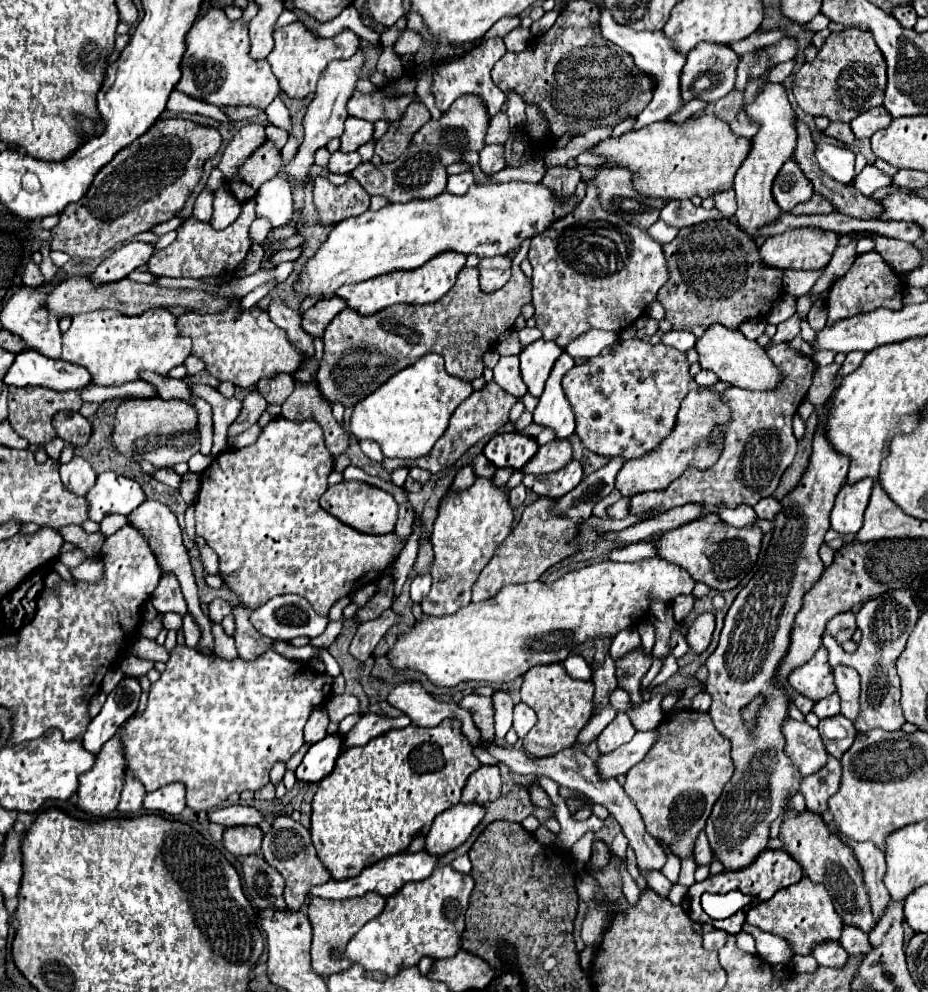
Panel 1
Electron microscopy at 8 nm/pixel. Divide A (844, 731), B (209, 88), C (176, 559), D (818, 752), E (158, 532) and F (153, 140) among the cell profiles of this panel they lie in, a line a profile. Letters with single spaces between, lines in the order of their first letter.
A
B
C E
D
F

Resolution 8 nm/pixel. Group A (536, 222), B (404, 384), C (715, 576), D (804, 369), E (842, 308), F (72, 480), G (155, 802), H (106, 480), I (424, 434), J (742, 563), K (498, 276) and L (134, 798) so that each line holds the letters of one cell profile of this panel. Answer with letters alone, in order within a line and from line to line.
A
B I
C J
D
E
F
G
H
K
L

